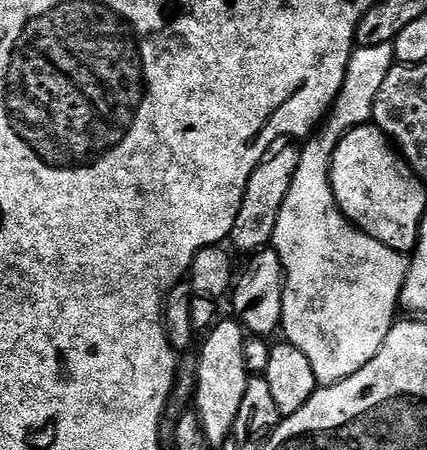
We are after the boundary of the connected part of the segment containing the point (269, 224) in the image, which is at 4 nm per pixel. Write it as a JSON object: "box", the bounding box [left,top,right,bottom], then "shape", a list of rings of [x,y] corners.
{"box":[229,146,301,254],"shape":[[[293,146],[278,147],[257,165],[257,169],[247,182],[241,205],[235,214],[233,229],[229,231],[229,240],[239,251],[246,254],[260,252],[272,241],[283,198],[287,198],[287,190],[291,190],[291,178],[295,178],[295,166],[299,166],[301,154],[296,147],[285,147]]]}

